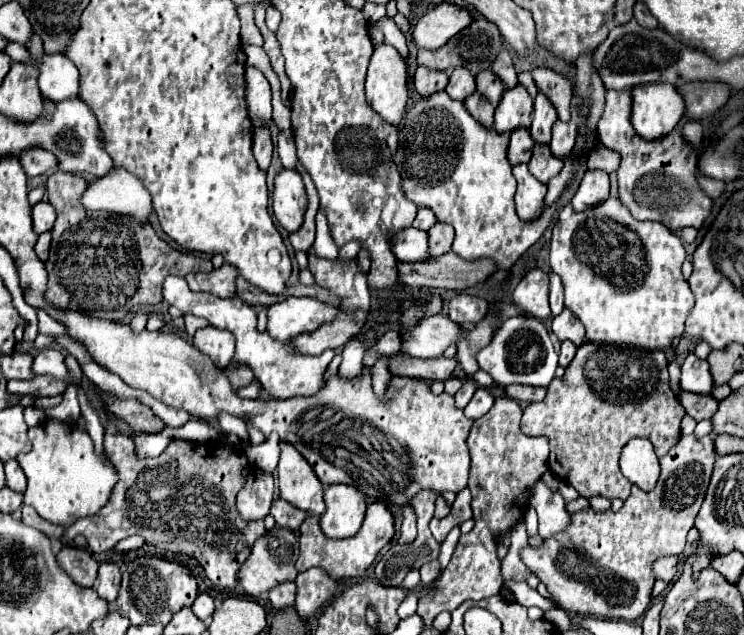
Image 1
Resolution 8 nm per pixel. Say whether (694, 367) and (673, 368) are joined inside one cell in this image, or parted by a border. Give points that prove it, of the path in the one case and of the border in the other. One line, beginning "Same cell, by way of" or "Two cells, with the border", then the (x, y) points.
Two cells, with the border (681, 366), (681, 391)

